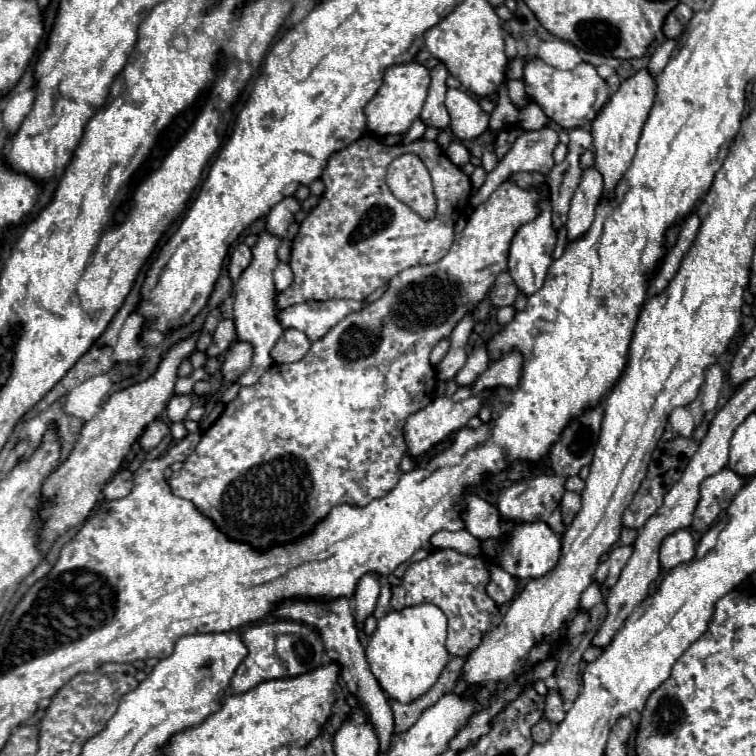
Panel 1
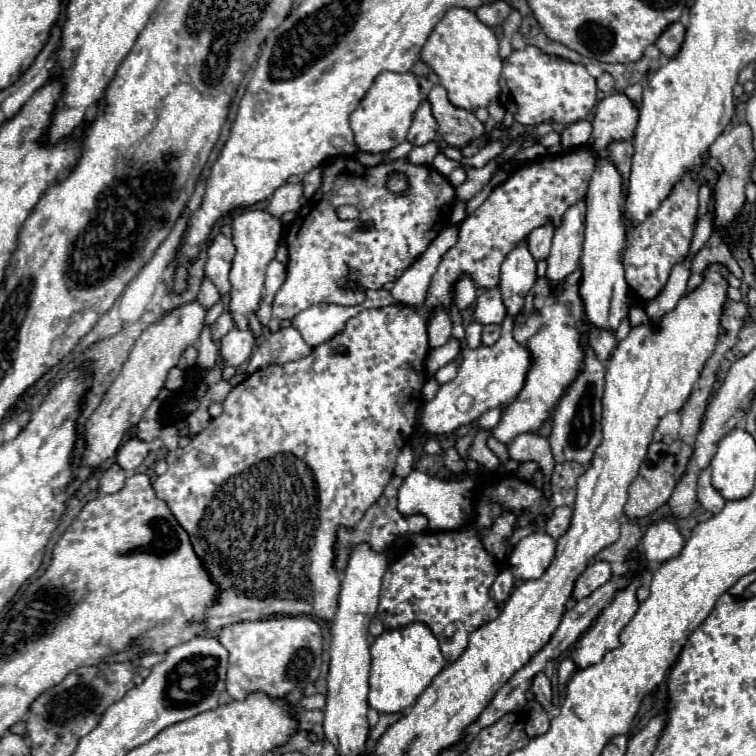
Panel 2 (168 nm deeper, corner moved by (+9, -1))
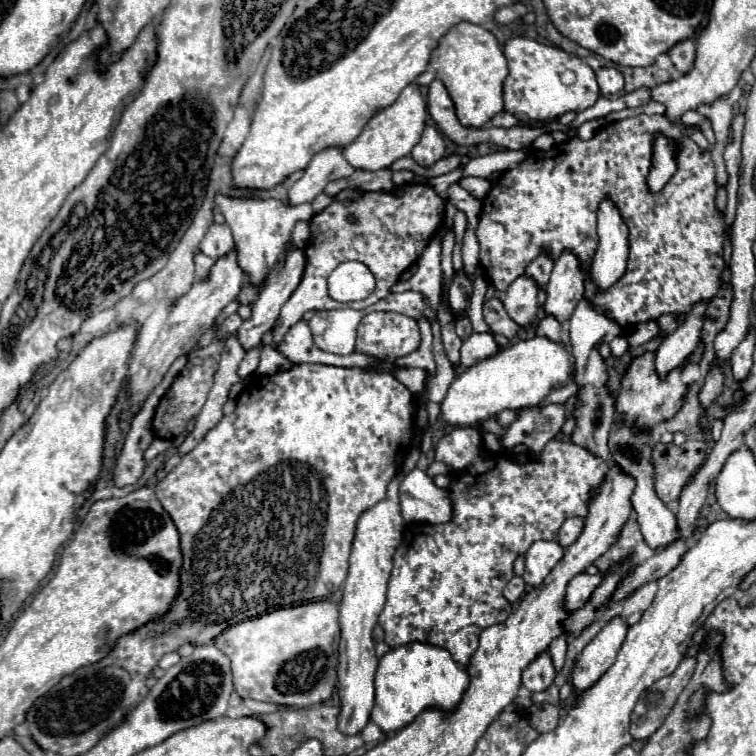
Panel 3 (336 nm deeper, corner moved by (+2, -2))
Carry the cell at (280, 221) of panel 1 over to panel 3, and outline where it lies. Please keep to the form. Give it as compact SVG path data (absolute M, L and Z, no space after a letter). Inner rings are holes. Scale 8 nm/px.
M326 147L306 167L300 181L292 183L288 189L288 197L292 205L314 201L316 195L324 191L324 187L330 181L350 177L354 173L354 167L344 159L340 147Z

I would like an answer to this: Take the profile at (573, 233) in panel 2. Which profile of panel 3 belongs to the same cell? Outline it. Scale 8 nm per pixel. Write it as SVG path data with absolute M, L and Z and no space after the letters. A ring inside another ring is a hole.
M564 251L560 259L554 263L550 281L546 285L546 315L558 319L560 323L568 321L584 295L584 273L580 269L580 261Z

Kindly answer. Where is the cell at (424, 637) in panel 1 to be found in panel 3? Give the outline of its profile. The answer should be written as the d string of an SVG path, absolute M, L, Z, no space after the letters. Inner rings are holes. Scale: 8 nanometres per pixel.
M426 643L402 645L388 651L380 659L374 675L376 703L370 713L370 721L374 721L382 733L392 735L412 723L426 709L438 709L444 713L454 711L468 685L468 671L454 663L452 655L446 649Z

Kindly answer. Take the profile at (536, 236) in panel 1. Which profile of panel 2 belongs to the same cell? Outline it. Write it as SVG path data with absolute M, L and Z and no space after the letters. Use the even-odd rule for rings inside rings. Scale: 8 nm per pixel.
M521 240L503 260L501 264L501 294L503 304L511 316L519 314L529 288L535 284L537 260L529 254L527 240Z

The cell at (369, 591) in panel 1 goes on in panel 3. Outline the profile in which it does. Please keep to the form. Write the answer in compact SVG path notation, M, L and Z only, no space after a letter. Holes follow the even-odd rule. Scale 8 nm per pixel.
M398 473L388 483L388 495L378 501L374 507L366 509L356 521L356 535L350 553L348 577L342 585L342 603L340 603L340 665L338 665L338 693L342 701L342 711L338 717L338 729L344 735L356 735L364 729L374 707L374 673L378 659L374 655L372 629L378 623L378 615L386 603L386 585L392 571L392 555L402 541L404 519L400 515L398 503L398 485L404 479L404 473Z

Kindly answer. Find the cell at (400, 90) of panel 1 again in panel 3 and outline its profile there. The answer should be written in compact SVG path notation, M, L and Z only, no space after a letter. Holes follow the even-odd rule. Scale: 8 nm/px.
M408 85L394 105L382 109L378 115L374 115L360 137L344 147L344 157L354 169L362 171L378 171L390 167L394 161L410 155L412 147L420 141L420 135L426 127L426 103L418 91L418 85Z

